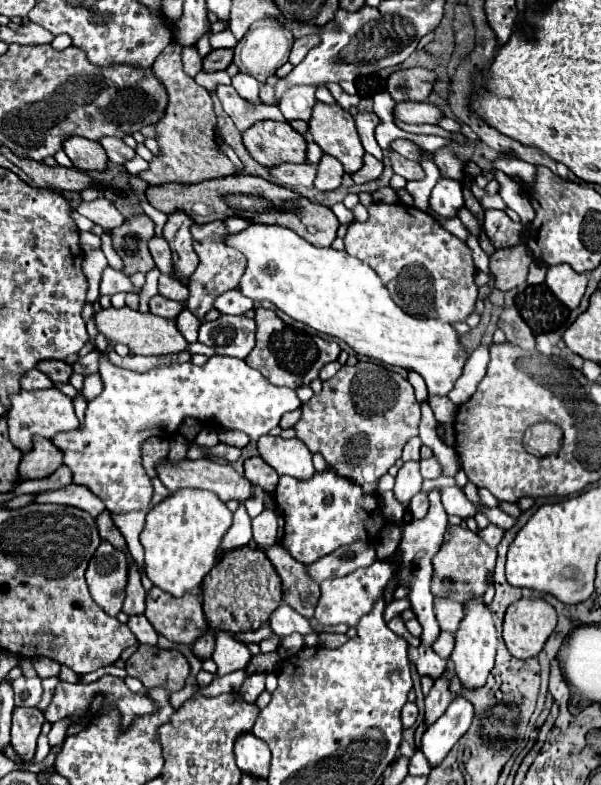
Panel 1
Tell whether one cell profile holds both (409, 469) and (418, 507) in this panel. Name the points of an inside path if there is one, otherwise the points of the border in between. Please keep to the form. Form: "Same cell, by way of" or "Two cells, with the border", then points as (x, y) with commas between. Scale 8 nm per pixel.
Two cells, with the border (407, 508), (409, 502), (413, 499), (413, 496), (416, 496), (419, 492), (422, 492)

